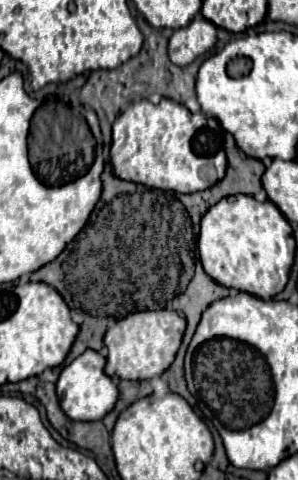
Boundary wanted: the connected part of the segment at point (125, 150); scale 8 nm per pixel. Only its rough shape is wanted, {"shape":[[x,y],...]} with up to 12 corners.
{"shape":[[164,97],[116,117],[116,177],[204,191],[224,129]]}

